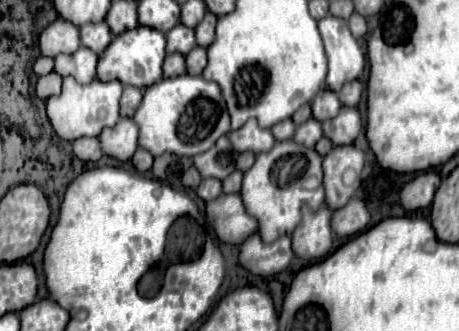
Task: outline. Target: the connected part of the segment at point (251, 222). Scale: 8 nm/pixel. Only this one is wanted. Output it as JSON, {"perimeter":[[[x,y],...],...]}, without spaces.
{"perimeter":[[[221,194],[217,200],[207,202],[205,214],[217,238],[227,244],[239,246],[257,230],[257,218],[245,212],[239,194]]]}

